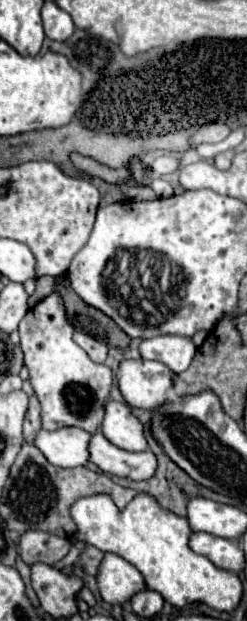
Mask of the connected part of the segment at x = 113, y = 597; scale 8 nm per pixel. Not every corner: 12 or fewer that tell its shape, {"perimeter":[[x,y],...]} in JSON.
{"perimeter":[[104,553],[96,581],[102,599],[128,601],[146,587],[140,571]]}

